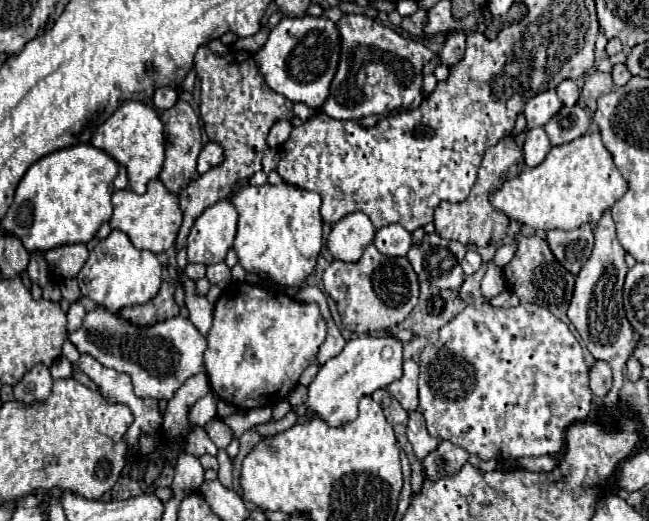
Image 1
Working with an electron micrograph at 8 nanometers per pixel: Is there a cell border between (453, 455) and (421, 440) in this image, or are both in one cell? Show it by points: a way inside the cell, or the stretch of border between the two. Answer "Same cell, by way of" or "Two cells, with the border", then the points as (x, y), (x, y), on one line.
Two cells, with the border (422, 463), (430, 452), (438, 448), (441, 441)

